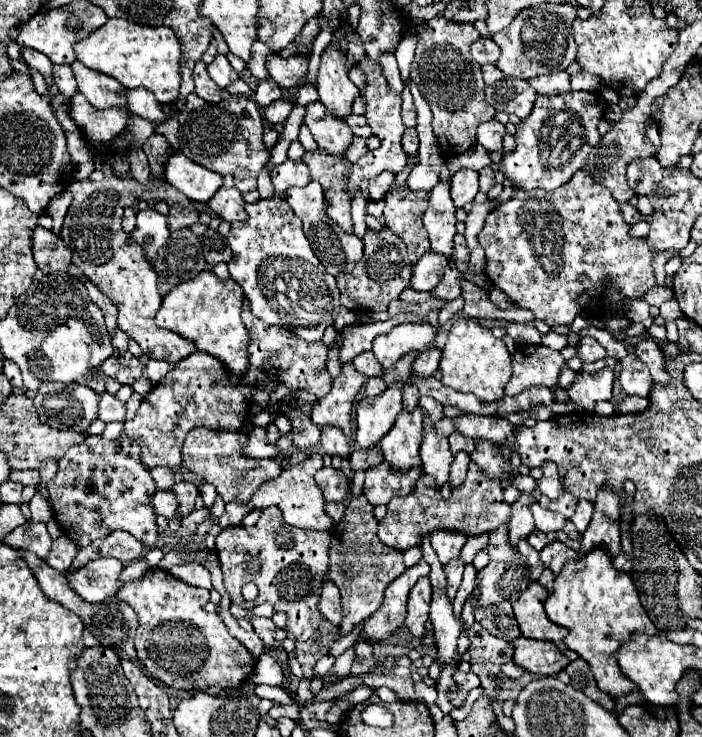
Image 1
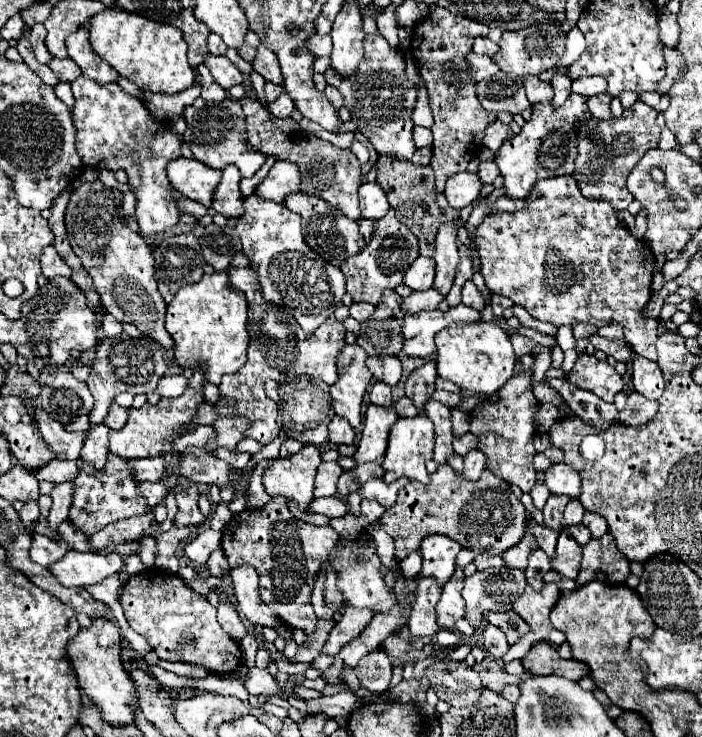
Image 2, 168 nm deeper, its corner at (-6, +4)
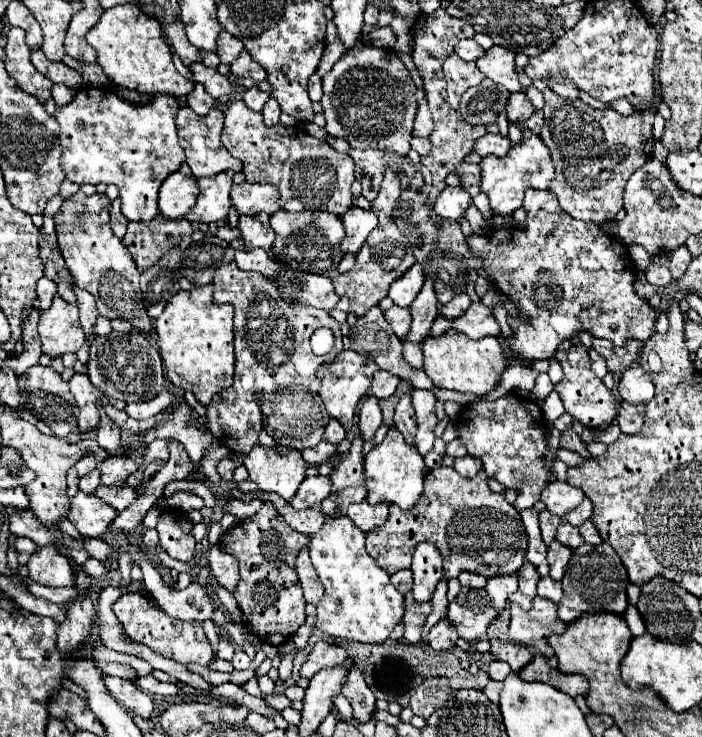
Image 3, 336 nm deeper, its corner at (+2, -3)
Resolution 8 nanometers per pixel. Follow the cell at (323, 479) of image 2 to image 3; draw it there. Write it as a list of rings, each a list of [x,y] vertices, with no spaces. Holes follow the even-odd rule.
[[[316,475],[316,477],[306,477],[302,485],[298,487],[294,499],[290,499],[290,505],[294,509],[308,509],[318,503],[322,503],[330,495],[330,479]]]

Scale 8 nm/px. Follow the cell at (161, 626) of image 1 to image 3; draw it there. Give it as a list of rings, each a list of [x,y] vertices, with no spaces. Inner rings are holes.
[[[126,593],[122,595],[114,605],[112,605],[114,615],[120,619],[120,623],[124,625],[126,633],[130,639],[148,645],[150,649],[154,649],[156,653],[160,653],[162,657],[168,657],[176,663],[188,665],[188,663],[198,663],[198,665],[208,665],[212,661],[212,647],[202,631],[202,625],[196,621],[178,621],[168,617],[162,609],[152,607],[146,601],[144,593]]]

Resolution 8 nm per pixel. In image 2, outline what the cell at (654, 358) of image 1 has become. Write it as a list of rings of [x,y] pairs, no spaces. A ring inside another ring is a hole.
[[[574,180],[574,188],[568,184],[568,188],[564,190],[554,190],[554,184],[542,184],[542,190],[534,190],[528,198],[526,198],[526,206],[522,210],[516,210],[516,212],[496,212],[494,216],[486,216],[484,222],[476,228],[476,246],[480,250],[480,262],[482,262],[482,268],[480,268],[480,274],[484,276],[486,280],[486,286],[494,292],[494,294],[500,294],[500,296],[506,296],[510,298],[514,304],[526,308],[530,312],[530,316],[538,318],[538,320],[548,320],[556,326],[562,326],[562,324],[578,324],[578,322],[586,322],[586,324],[594,324],[594,326],[604,326],[608,322],[616,322],[620,326],[624,326],[624,334],[626,334],[626,342],[632,346],[632,350],[644,358],[650,358],[650,360],[656,360],[656,338],[658,338],[658,320],[646,320],[642,316],[642,310],[644,306],[648,304],[650,300],[650,282],[652,282],[652,272],[654,272],[654,254],[652,250],[642,242],[642,240],[636,240],[630,230],[618,220],[618,214],[616,210],[612,208],[612,204],[608,200],[600,200],[600,198],[586,198],[580,190],[578,190],[578,182]]]

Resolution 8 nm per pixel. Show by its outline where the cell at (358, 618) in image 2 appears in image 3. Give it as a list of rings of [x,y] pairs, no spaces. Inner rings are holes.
[[[318,641],[314,649],[308,655],[308,661],[300,669],[300,677],[312,679],[320,669],[326,667],[338,667],[346,661],[346,649],[342,645],[328,645],[324,641]]]

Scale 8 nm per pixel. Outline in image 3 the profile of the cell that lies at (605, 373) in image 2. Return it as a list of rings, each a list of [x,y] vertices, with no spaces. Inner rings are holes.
[[[582,343],[572,345],[568,351],[556,351],[554,355],[558,359],[558,363],[562,365],[564,377],[558,385],[554,385],[554,389],[558,391],[564,409],[568,415],[572,415],[576,421],[580,421],[586,427],[592,429],[606,429],[616,415],[616,397],[612,395],[612,391],[608,391],[602,383],[602,379],[598,379],[592,369],[590,369],[590,359],[588,359],[588,351]]]

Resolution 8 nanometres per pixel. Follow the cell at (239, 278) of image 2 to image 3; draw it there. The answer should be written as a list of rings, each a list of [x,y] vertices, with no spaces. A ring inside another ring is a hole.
[[[228,263],[216,269],[214,279],[214,303],[230,303],[234,307],[234,353],[236,371],[234,383],[226,391],[214,395],[208,409],[210,431],[234,453],[250,453],[258,443],[258,433],[262,431],[262,411],[256,401],[256,393],[266,389],[280,389],[290,385],[302,385],[308,391],[318,389],[316,369],[328,363],[342,351],[340,325],[326,313],[300,303],[288,303],[274,281],[260,273],[244,273],[236,263]],[[330,327],[336,339],[332,351],[318,357],[310,349],[310,335],[320,329]]]

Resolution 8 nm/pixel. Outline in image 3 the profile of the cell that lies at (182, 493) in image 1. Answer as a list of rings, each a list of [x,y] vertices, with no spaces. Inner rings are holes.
[[[164,511],[156,525],[160,545],[166,549],[166,553],[172,559],[178,561],[190,561],[190,555],[194,555],[196,541],[192,537],[192,523],[184,513]]]

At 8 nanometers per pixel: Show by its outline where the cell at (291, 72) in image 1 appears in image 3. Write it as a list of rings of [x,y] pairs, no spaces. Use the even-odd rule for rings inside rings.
[[[242,49],[238,59],[230,65],[230,73],[234,77],[252,77],[256,83],[266,79],[266,73],[262,71],[262,67],[258,67],[258,63],[254,63],[254,59],[250,57],[250,53],[246,49]]]

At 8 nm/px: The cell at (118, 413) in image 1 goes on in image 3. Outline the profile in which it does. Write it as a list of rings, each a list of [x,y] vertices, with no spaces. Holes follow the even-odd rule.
[[[104,413],[100,415],[96,441],[98,441],[100,447],[106,449],[110,455],[114,455],[114,457],[126,457],[126,451],[122,449],[122,443],[120,443],[120,429],[118,429],[118,425],[116,425],[114,421],[110,421]]]

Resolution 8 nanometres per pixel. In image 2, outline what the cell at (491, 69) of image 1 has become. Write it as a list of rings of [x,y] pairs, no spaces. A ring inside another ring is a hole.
[[[470,54],[468,56],[468,62],[470,62],[470,66],[472,66],[472,70],[474,70],[474,76],[476,76],[476,80],[484,80],[484,78],[490,78],[490,76],[494,76],[500,68],[498,68],[498,64],[490,58],[490,56],[480,56],[480,54]]]

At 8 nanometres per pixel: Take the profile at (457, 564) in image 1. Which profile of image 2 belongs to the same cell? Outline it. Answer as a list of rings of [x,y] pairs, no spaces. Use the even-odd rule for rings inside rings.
[[[456,568],[454,576],[442,588],[442,596],[438,602],[438,624],[440,624],[440,628],[450,630],[454,626],[454,620],[464,616],[462,588],[464,588],[464,572],[462,572],[462,568]]]

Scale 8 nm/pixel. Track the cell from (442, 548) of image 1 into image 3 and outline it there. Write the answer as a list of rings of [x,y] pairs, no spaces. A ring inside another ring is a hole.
[[[420,543],[412,557],[412,573],[414,587],[412,595],[416,603],[424,603],[432,599],[432,593],[442,579],[442,555],[432,543]]]

